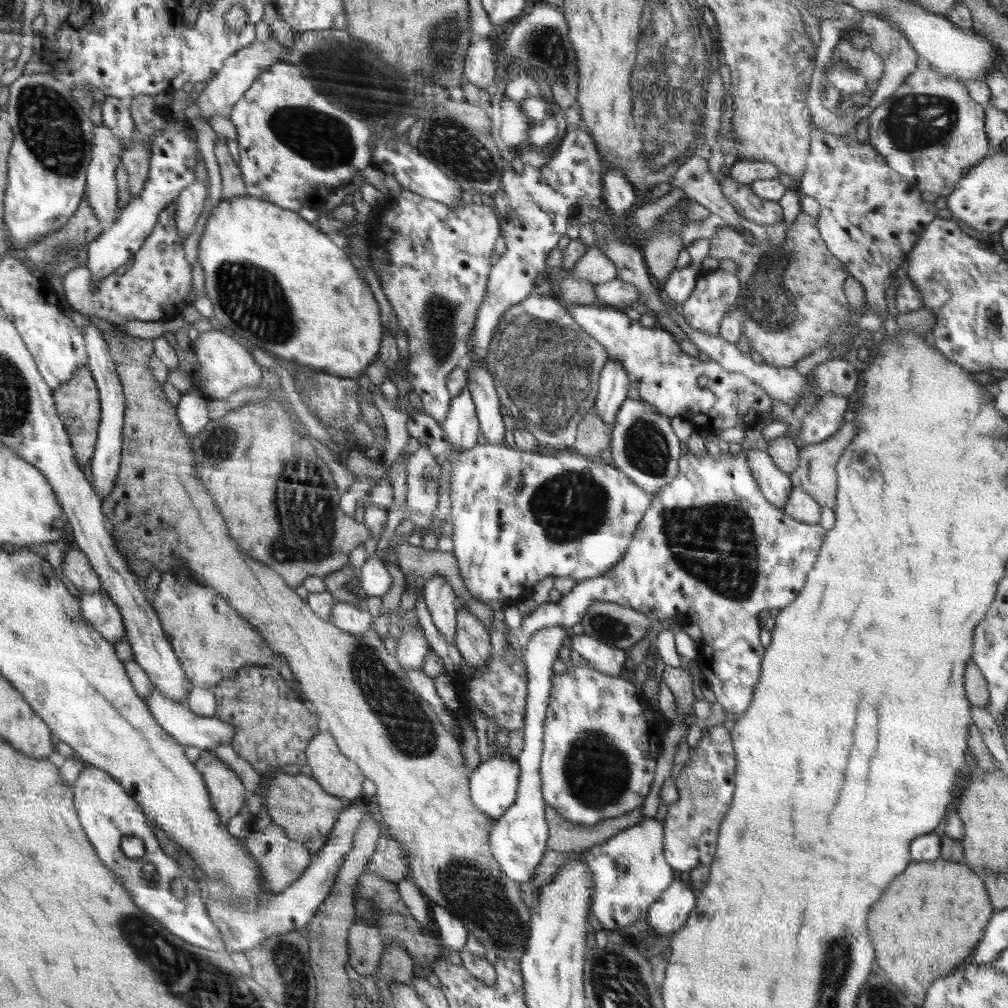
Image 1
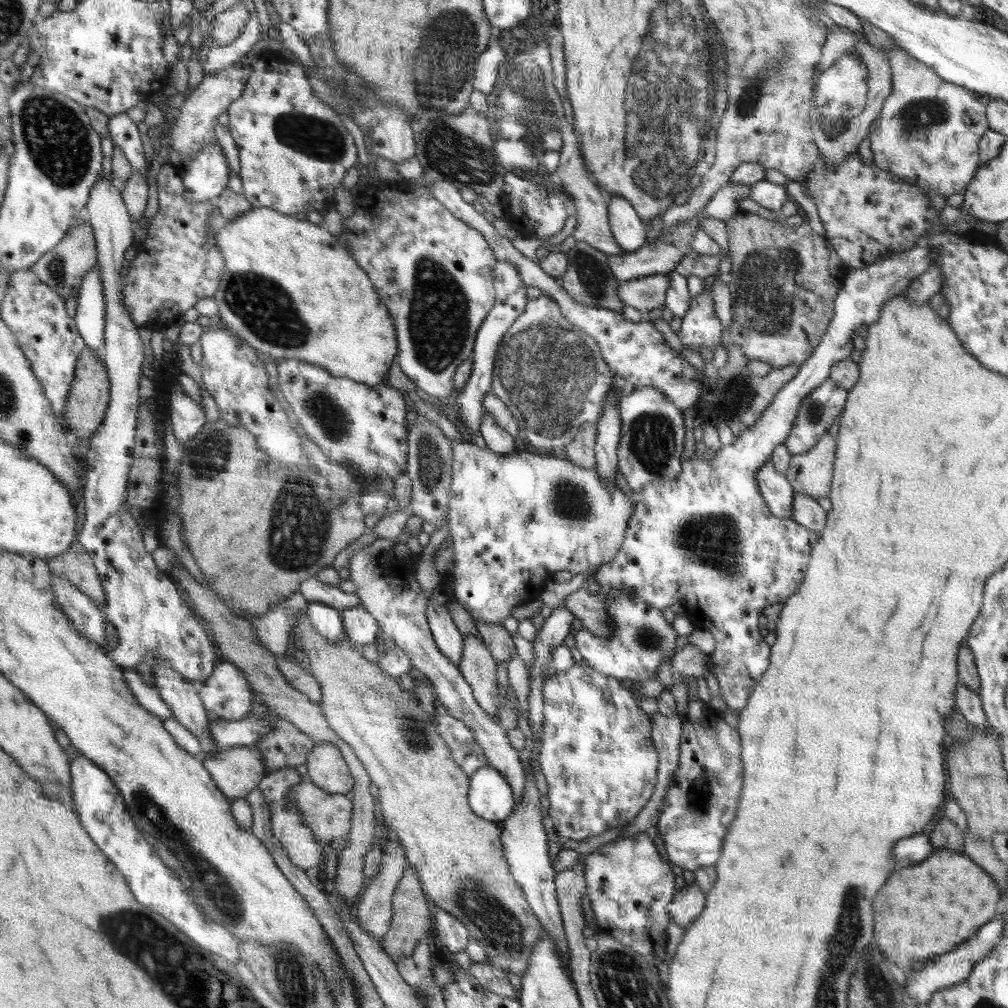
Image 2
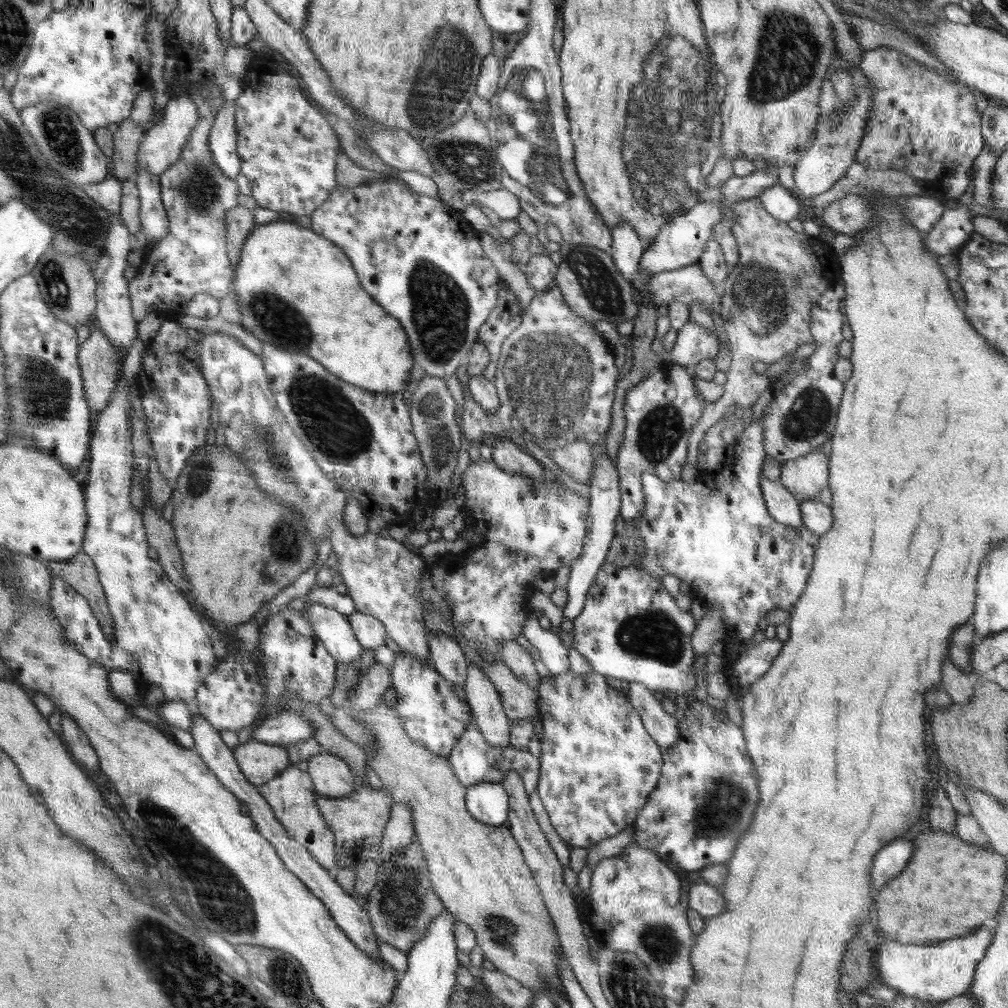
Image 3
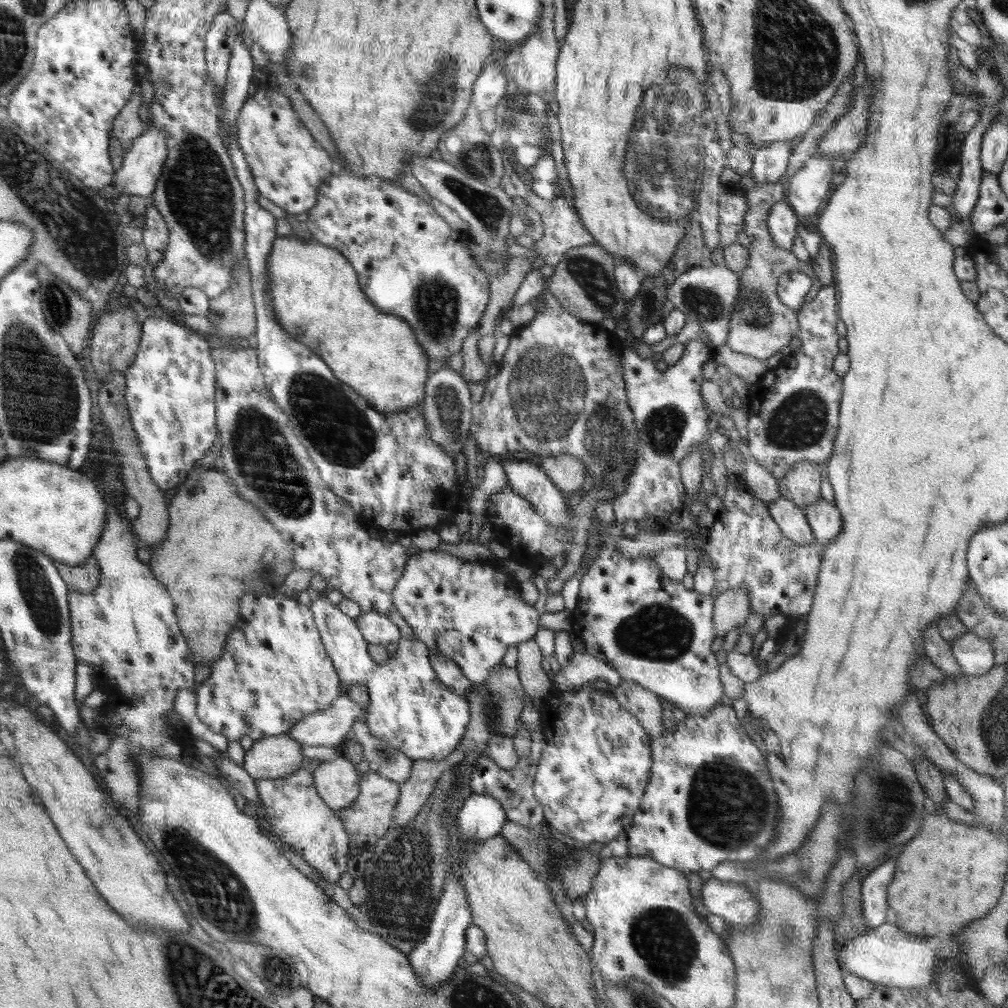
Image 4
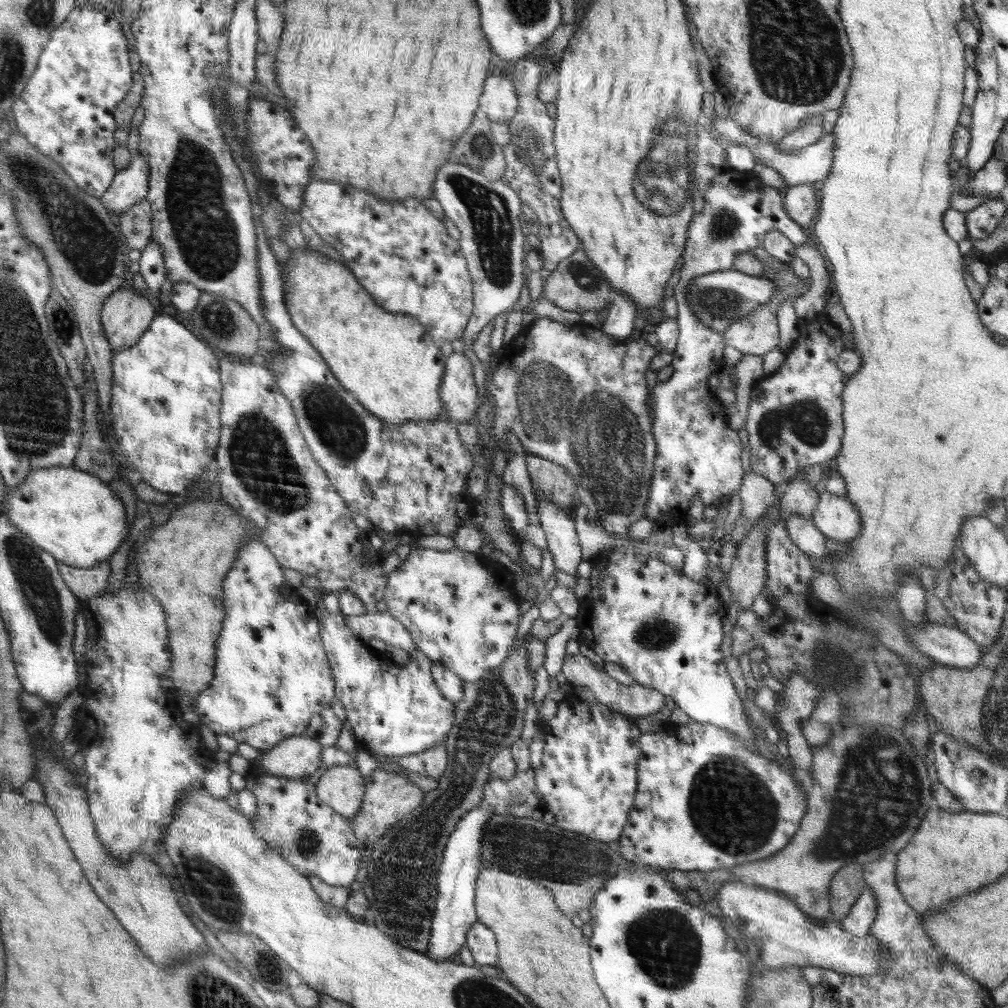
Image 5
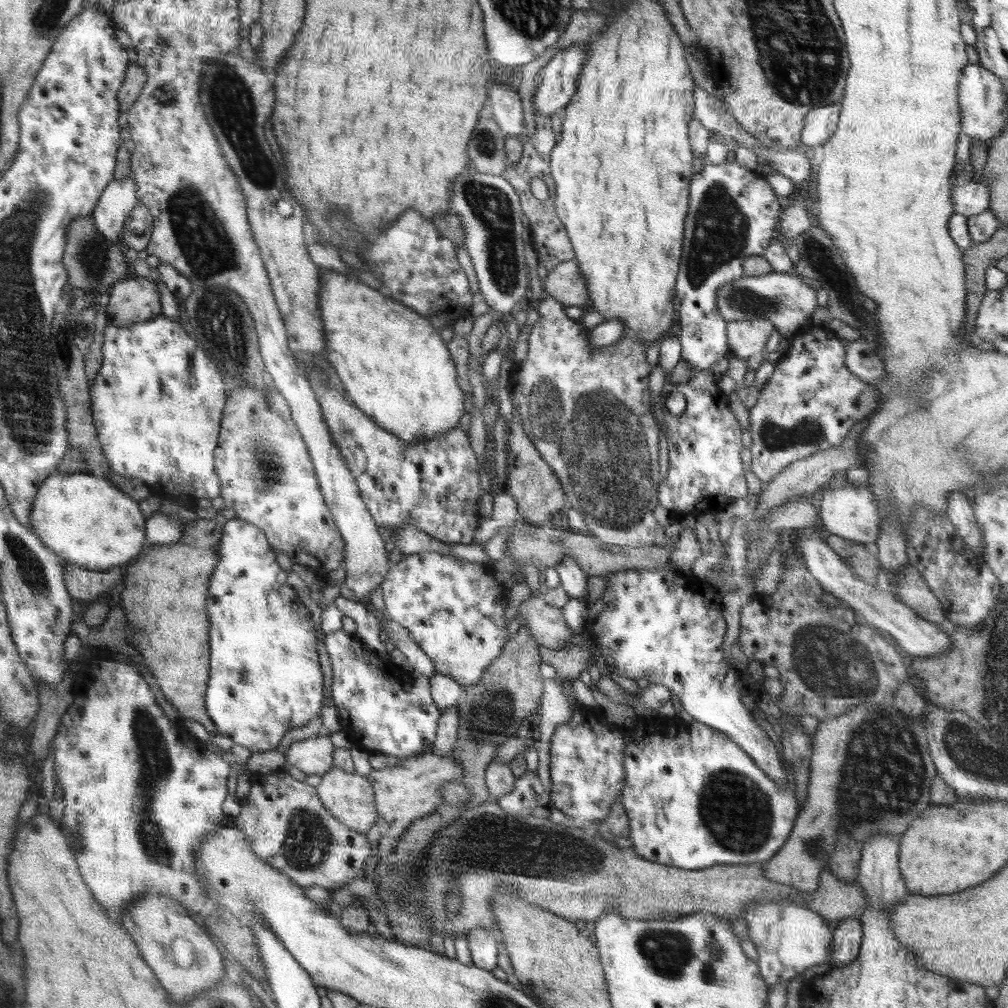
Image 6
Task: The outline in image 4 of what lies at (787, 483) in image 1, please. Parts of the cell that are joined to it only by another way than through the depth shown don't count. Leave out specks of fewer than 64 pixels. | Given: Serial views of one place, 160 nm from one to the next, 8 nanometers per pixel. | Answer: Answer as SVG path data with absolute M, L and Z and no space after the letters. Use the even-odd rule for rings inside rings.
M780 496L769 504L770 516L780 527L782 534L796 544L805 545L815 541L813 530L807 521L805 509Z

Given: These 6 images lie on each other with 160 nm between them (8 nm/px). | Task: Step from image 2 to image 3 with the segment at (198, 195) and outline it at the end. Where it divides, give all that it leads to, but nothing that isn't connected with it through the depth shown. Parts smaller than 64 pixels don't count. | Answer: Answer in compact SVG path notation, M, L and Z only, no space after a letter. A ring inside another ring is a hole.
M235 102L226 107L222 106L215 114L215 122L210 132L210 149L214 153L215 164L235 180L241 172L237 153Z

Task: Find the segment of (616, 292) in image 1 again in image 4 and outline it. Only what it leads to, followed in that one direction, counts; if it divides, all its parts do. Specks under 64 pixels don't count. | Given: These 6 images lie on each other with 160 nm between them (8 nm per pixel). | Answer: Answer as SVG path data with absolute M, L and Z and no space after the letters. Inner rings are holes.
M725 264L692 267L676 277L674 284L668 288L668 300L675 309L684 314L685 323L698 322L702 330L708 334L709 344L716 348L727 342L730 320L736 310L736 302L740 300L739 273Z

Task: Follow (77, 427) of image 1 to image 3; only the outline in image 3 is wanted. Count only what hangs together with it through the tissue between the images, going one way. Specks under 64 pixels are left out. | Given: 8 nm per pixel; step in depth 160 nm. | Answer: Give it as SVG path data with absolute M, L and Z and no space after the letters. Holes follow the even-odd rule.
M92 328L86 342L80 346L79 361L83 367L84 393L91 414L100 415L108 406L122 376L122 364L128 353L116 349L106 331Z

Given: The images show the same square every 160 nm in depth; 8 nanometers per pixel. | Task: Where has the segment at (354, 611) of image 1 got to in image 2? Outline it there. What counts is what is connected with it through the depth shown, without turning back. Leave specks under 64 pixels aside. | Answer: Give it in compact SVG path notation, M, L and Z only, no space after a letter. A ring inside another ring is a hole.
M362 606L350 607L342 611L343 627L347 638L356 645L374 643L379 624L378 621Z

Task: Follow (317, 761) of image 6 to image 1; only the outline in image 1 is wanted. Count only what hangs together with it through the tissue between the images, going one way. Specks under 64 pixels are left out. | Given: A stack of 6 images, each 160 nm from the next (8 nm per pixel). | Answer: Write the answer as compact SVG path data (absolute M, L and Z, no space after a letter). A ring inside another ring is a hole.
M212 749L202 750L195 766L206 778L214 809L223 817L223 826L226 828L230 822L228 818L236 816L244 804L246 792L242 778L227 762L220 761Z

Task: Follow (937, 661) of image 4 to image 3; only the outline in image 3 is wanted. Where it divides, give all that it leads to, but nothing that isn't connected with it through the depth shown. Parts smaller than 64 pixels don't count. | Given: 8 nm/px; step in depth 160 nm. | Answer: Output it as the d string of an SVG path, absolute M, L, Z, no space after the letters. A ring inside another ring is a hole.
M947 658L942 667L941 688L946 690L954 703L966 704L975 693L975 680L960 670Z

